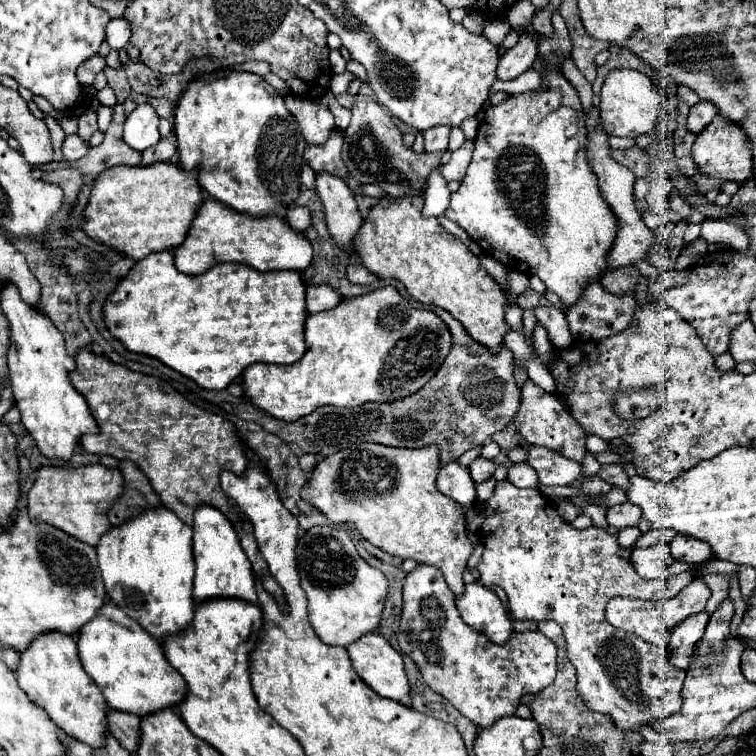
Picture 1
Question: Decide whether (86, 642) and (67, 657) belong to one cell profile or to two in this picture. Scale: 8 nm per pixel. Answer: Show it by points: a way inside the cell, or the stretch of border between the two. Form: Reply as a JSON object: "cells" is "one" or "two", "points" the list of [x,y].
{"cells":"two","points":[[75,636],[81,665],[87,672],[87,675],[95,682],[95,685],[99,687],[109,707]]}

